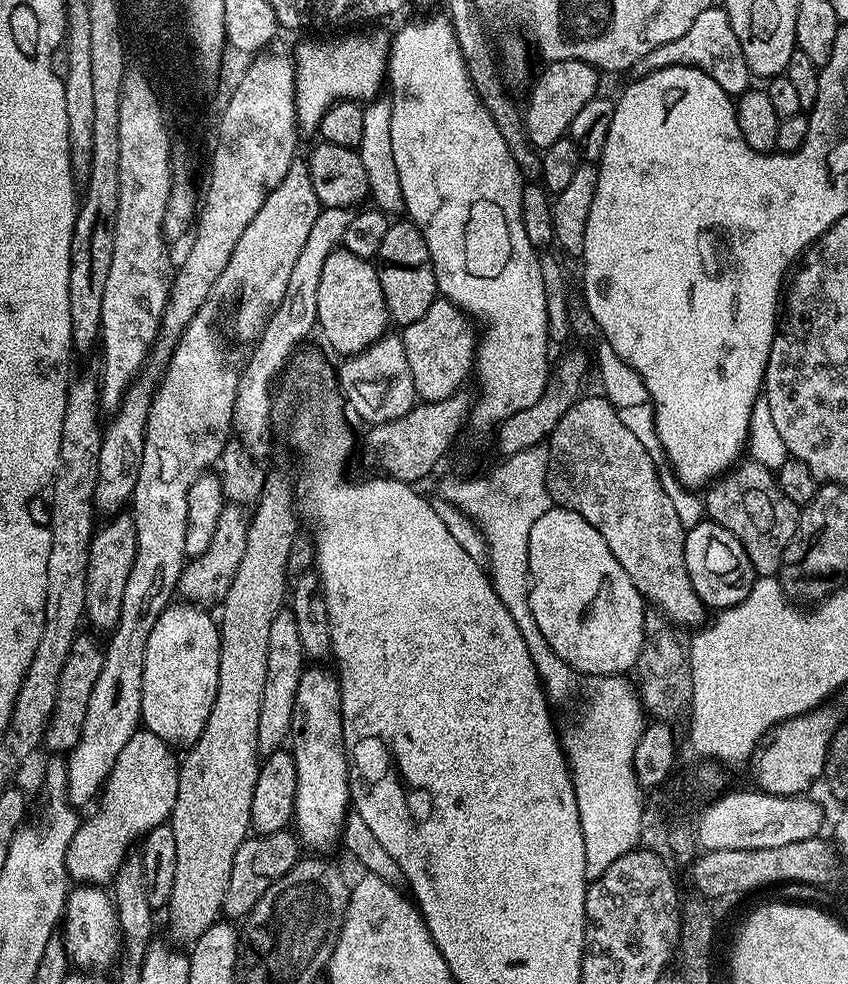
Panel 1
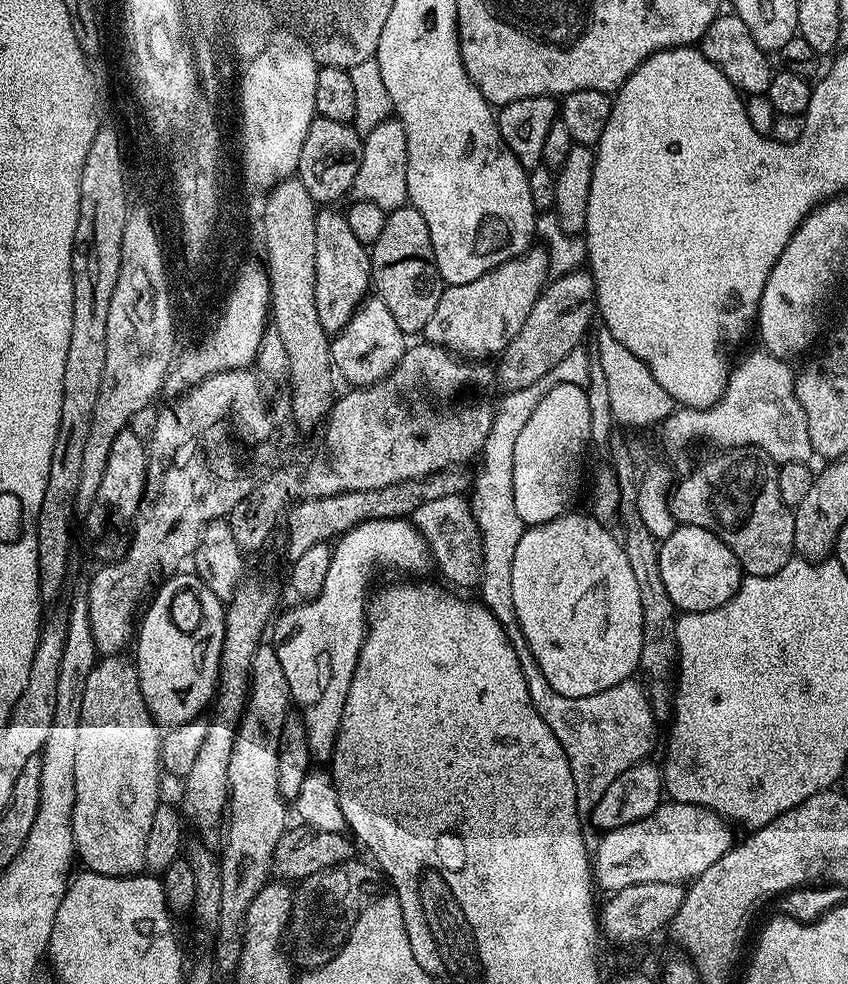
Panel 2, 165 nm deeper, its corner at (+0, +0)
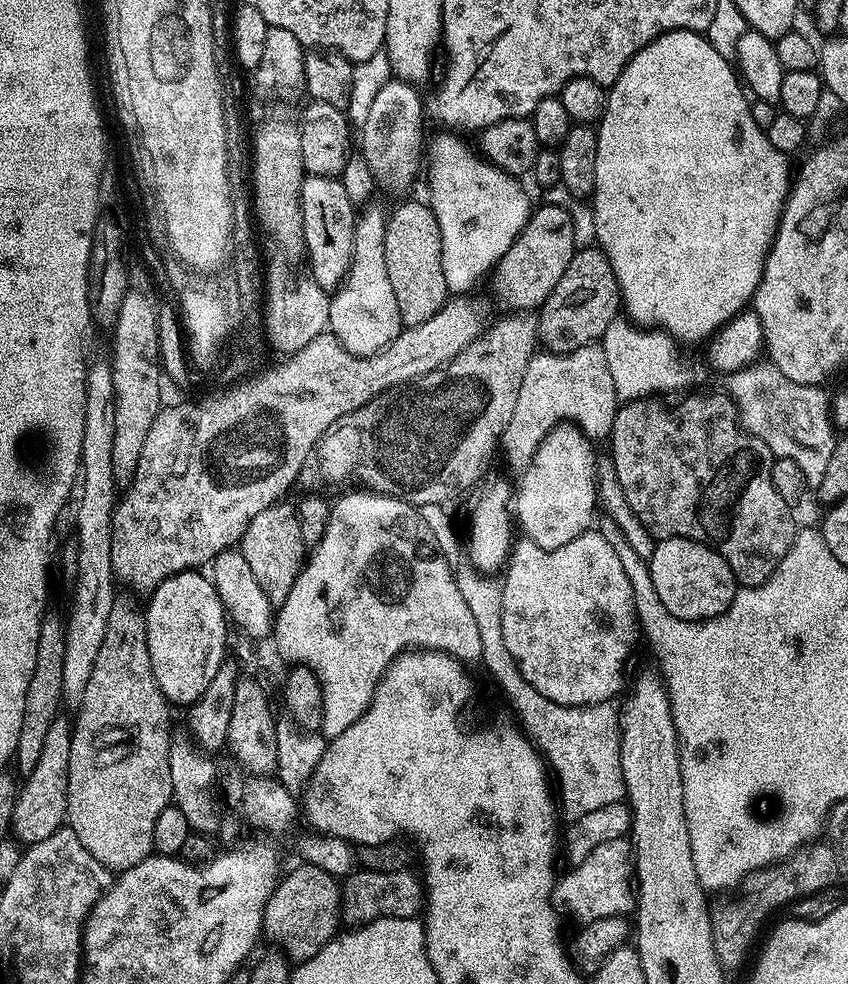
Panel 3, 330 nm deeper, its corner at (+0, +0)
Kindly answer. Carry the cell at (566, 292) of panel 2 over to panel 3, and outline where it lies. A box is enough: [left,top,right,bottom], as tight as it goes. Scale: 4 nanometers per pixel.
[539,246,622,353]

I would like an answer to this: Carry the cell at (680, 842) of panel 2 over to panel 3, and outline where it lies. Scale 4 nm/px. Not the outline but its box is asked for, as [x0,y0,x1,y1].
[552,839,634,922]

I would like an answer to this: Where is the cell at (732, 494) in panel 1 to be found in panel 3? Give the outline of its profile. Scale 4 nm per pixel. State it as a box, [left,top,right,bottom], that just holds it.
[610,392,798,588]

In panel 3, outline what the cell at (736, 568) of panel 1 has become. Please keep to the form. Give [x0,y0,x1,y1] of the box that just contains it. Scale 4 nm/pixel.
[648,538,738,620]

